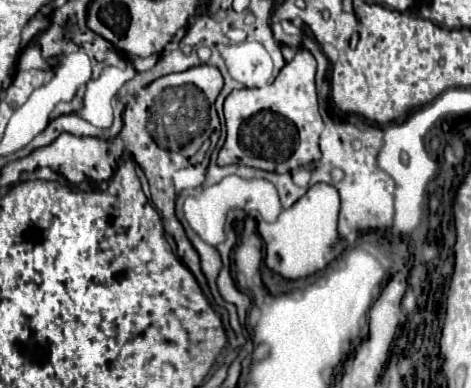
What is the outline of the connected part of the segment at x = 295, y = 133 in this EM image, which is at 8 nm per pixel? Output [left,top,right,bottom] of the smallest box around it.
[218,48,324,174]

